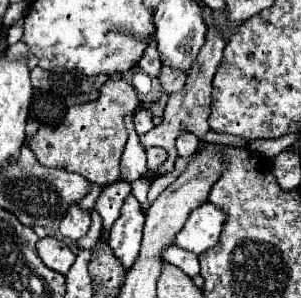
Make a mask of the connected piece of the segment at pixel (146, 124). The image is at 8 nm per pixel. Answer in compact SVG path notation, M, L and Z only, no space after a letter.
M142 109L136 113L134 117L134 125L136 125L136 133L138 135L144 135L148 133L152 127L154 127L154 121L152 121L152 113L148 109Z

